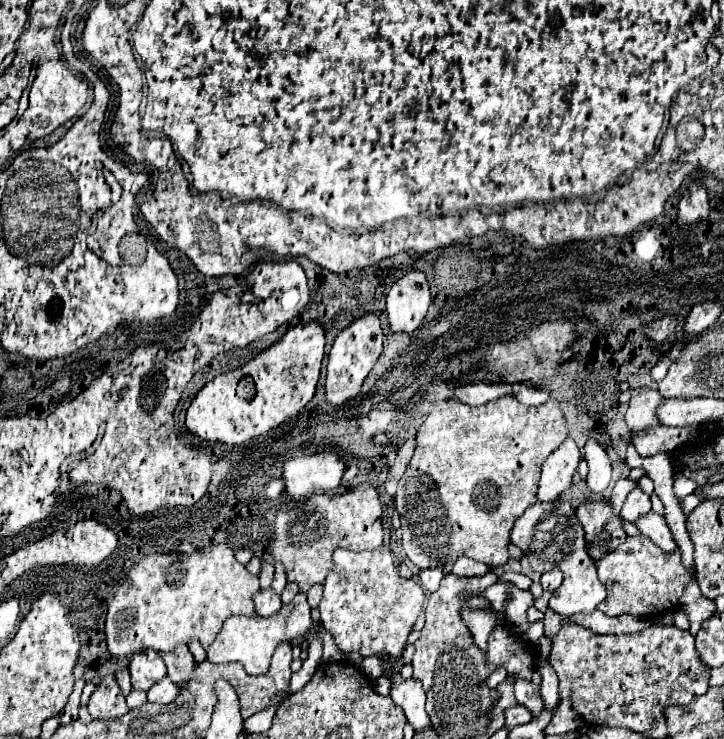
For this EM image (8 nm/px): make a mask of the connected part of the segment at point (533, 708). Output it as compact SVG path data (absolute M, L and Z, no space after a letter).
M520 680L518 684L516 684L516 696L520 698L520 702L524 704L524 706L528 706L530 708L530 712L532 712L532 716L538 716L538 714L542 714L542 700L540 700L540 690L538 690L538 684L532 684L530 680Z

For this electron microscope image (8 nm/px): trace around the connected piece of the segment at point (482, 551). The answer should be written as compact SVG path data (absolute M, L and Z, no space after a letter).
M512 394L510 404L486 402L484 406L470 406L456 398L448 398L440 400L430 410L426 420L416 430L416 450L398 484L396 494L402 492L400 484L404 484L404 492L416 492L416 488L420 488L420 480L436 488L436 500L440 500L440 508L444 508L444 520L448 520L448 532L452 532L452 540L448 540L448 548L444 548L444 556L440 556L440 568L444 564L452 564L462 554L484 562L490 568L498 568L508 562L512 526L528 506L538 502L536 490L542 462L566 436L568 432L556 398L550 398L540 406L524 406Z

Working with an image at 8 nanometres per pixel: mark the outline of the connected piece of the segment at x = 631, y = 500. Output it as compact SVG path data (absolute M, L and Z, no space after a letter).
M634 488L622 506L622 516L632 524L636 524L636 520L646 516L648 512L650 512L650 496L644 494L640 488Z

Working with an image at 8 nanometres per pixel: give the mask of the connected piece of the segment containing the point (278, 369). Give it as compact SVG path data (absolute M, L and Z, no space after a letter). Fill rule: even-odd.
M312 322L308 326L296 326L288 330L278 342L274 342L260 356L250 360L238 370L226 372L210 380L192 400L186 412L186 430L206 442L222 444L244 444L286 419L296 416L314 396L316 382L320 376L320 362L324 356L324 330ZM240 376L250 376L256 386L256 396L248 402L236 393Z

